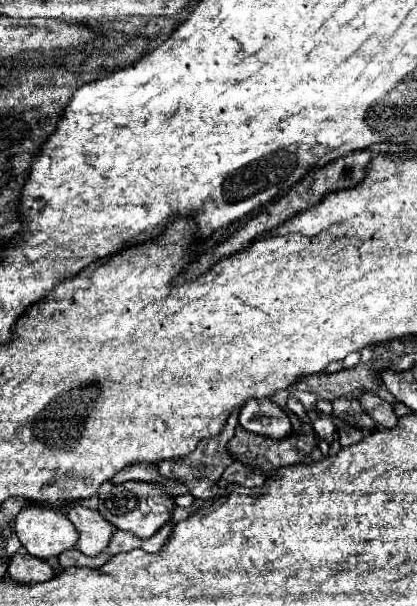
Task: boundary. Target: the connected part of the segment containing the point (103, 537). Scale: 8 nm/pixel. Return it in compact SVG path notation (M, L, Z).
M75 504L71 506L67 518L75 524L79 532L77 550L81 550L83 554L97 556L109 546L113 528L111 524L107 524L107 520L103 520L103 516L99 516L97 510L89 510L81 504Z

